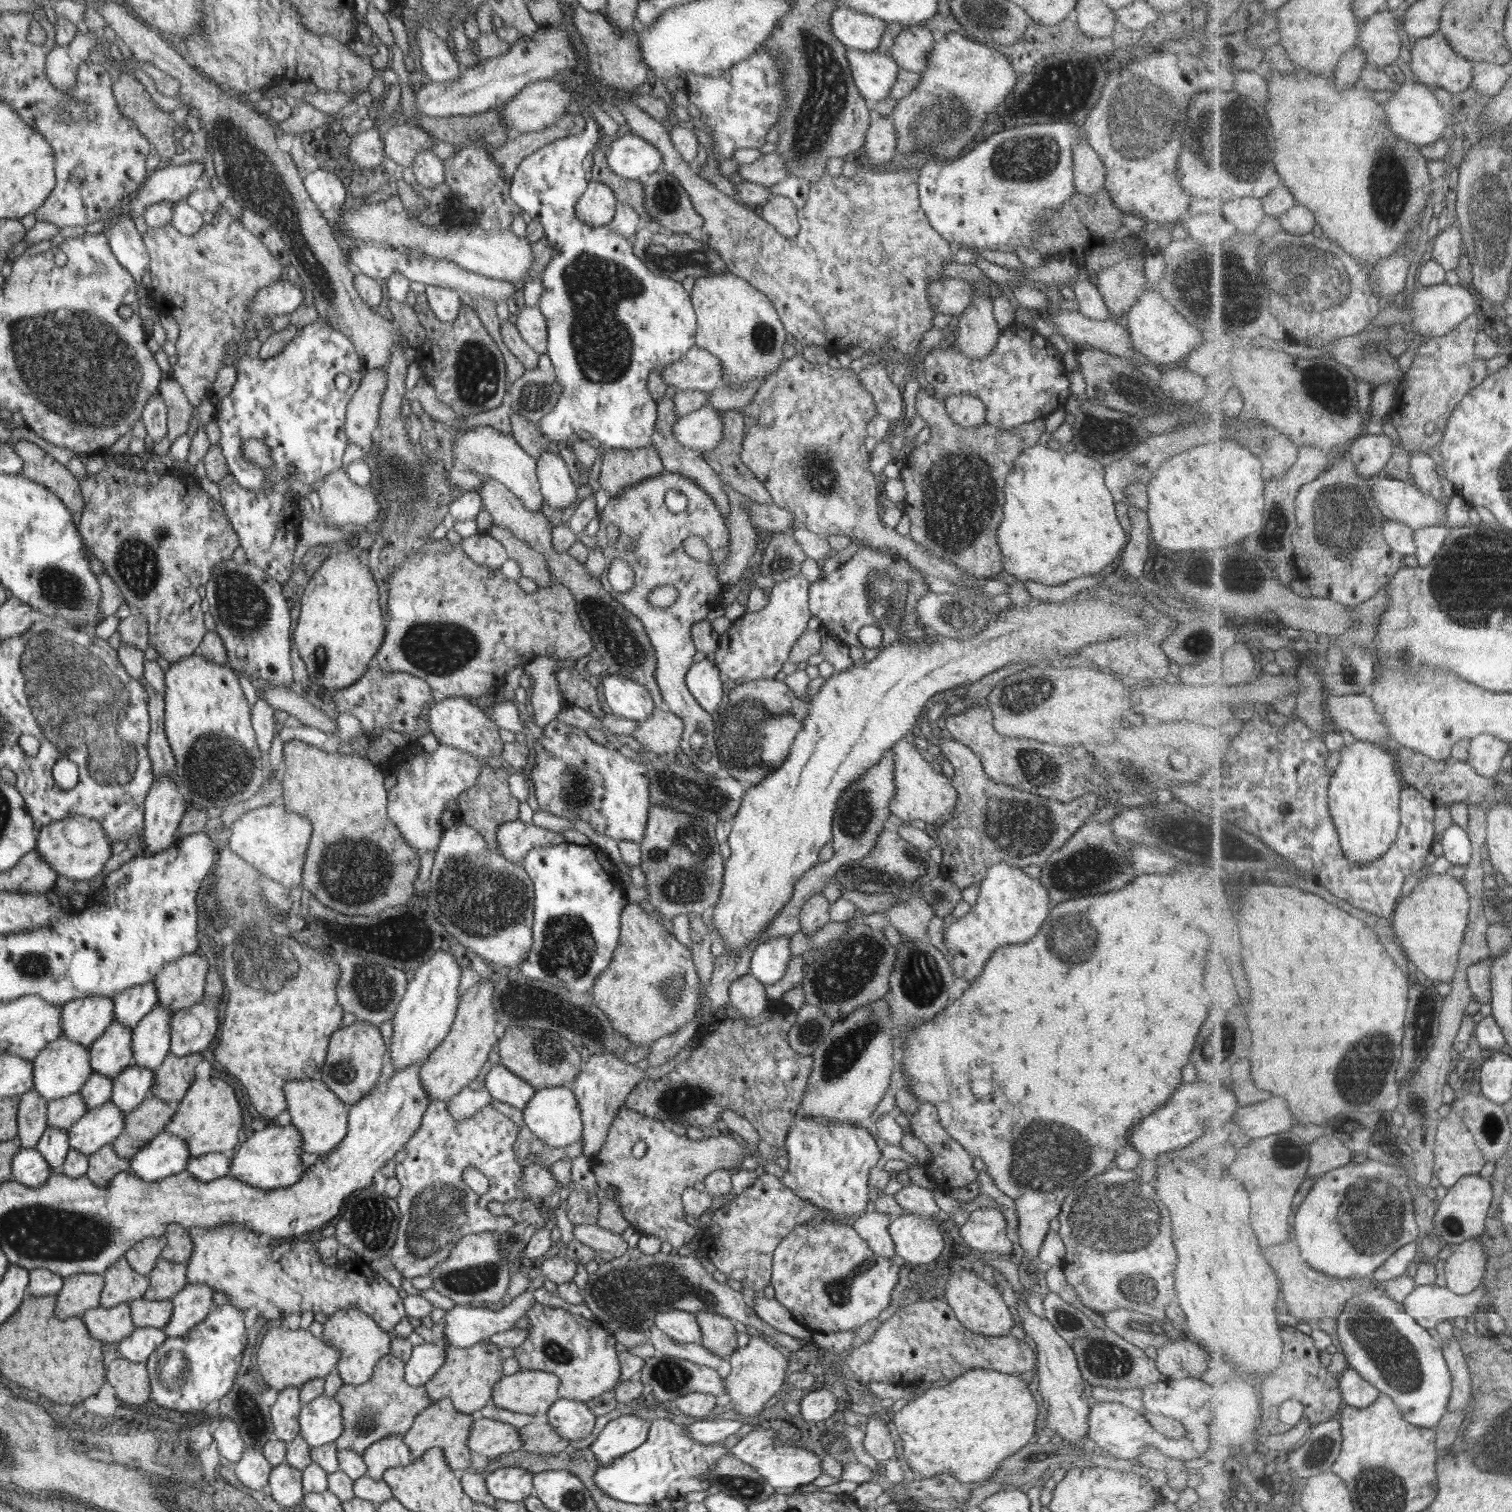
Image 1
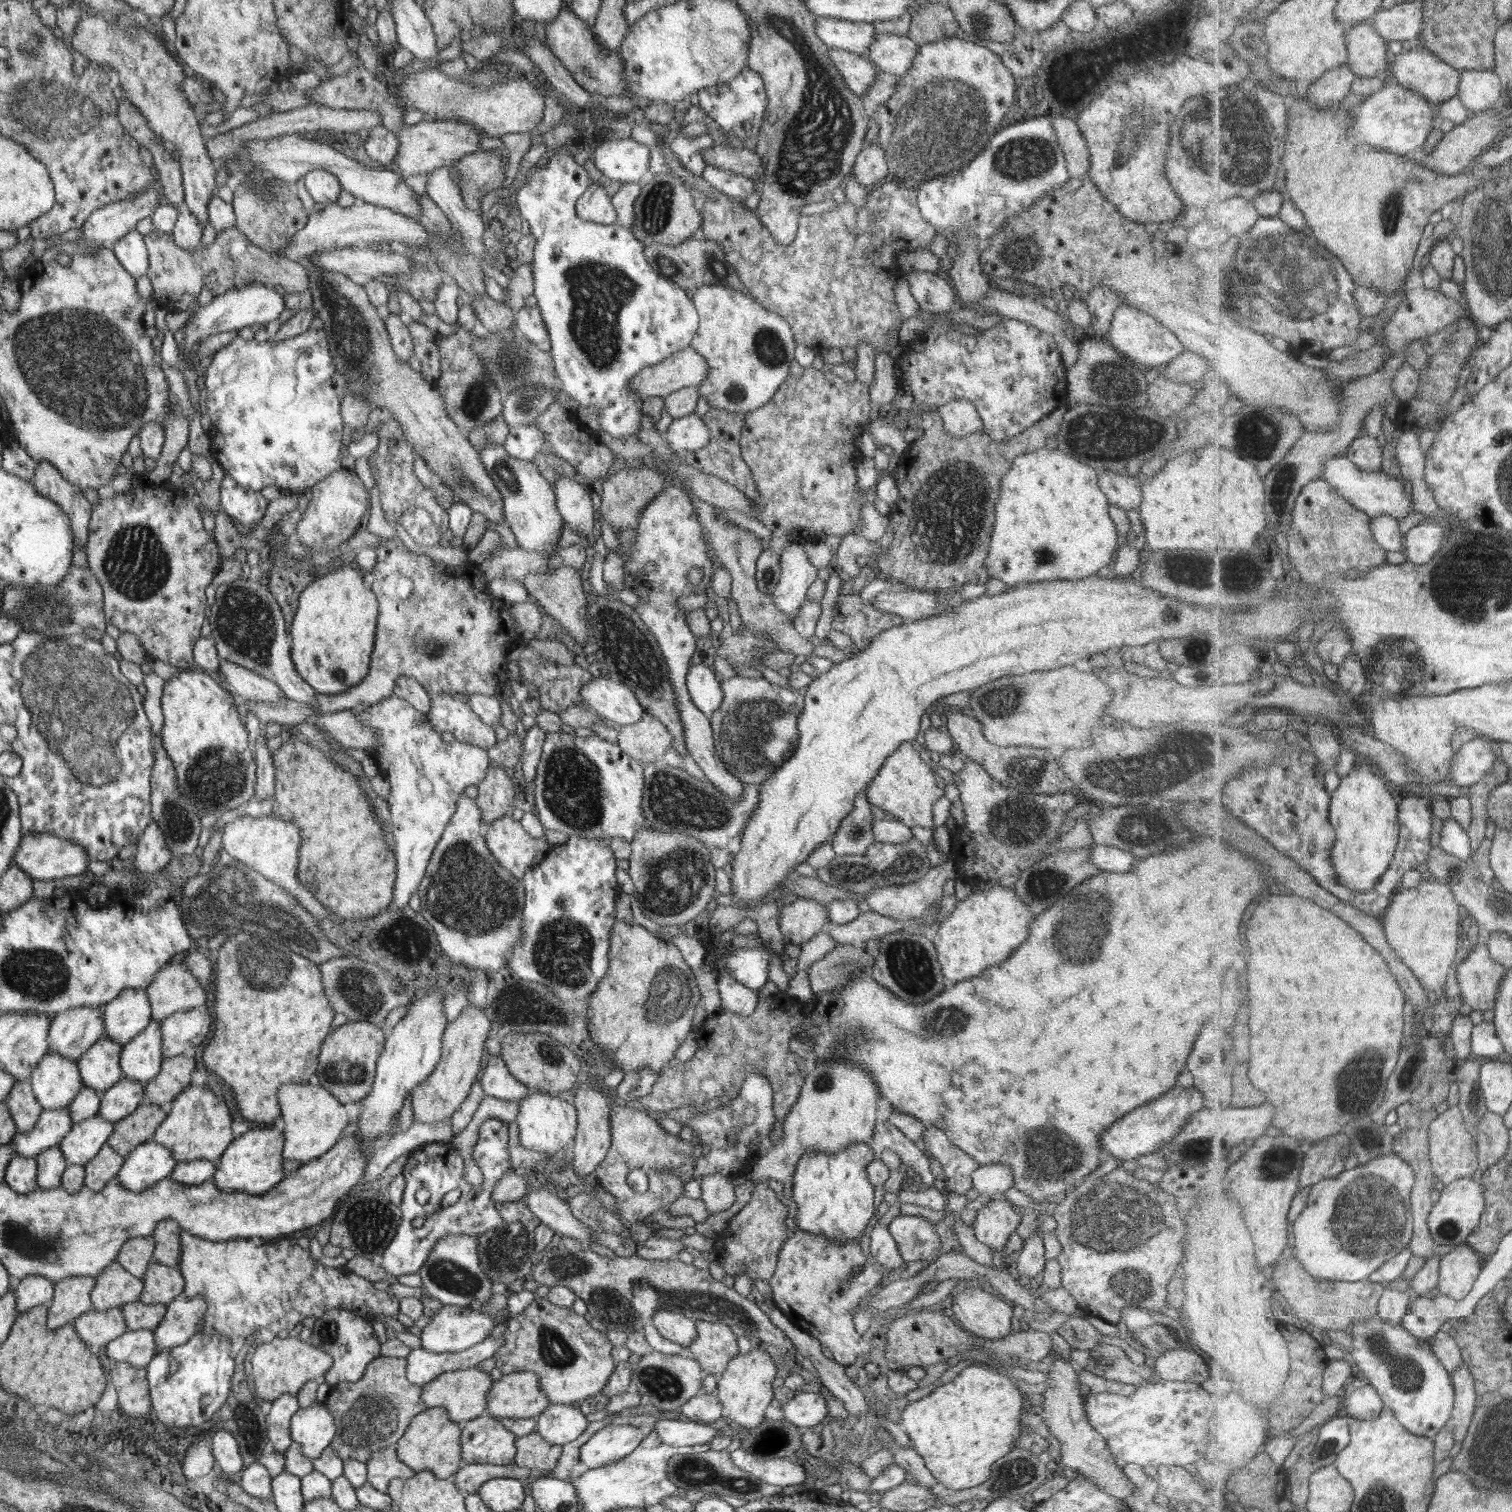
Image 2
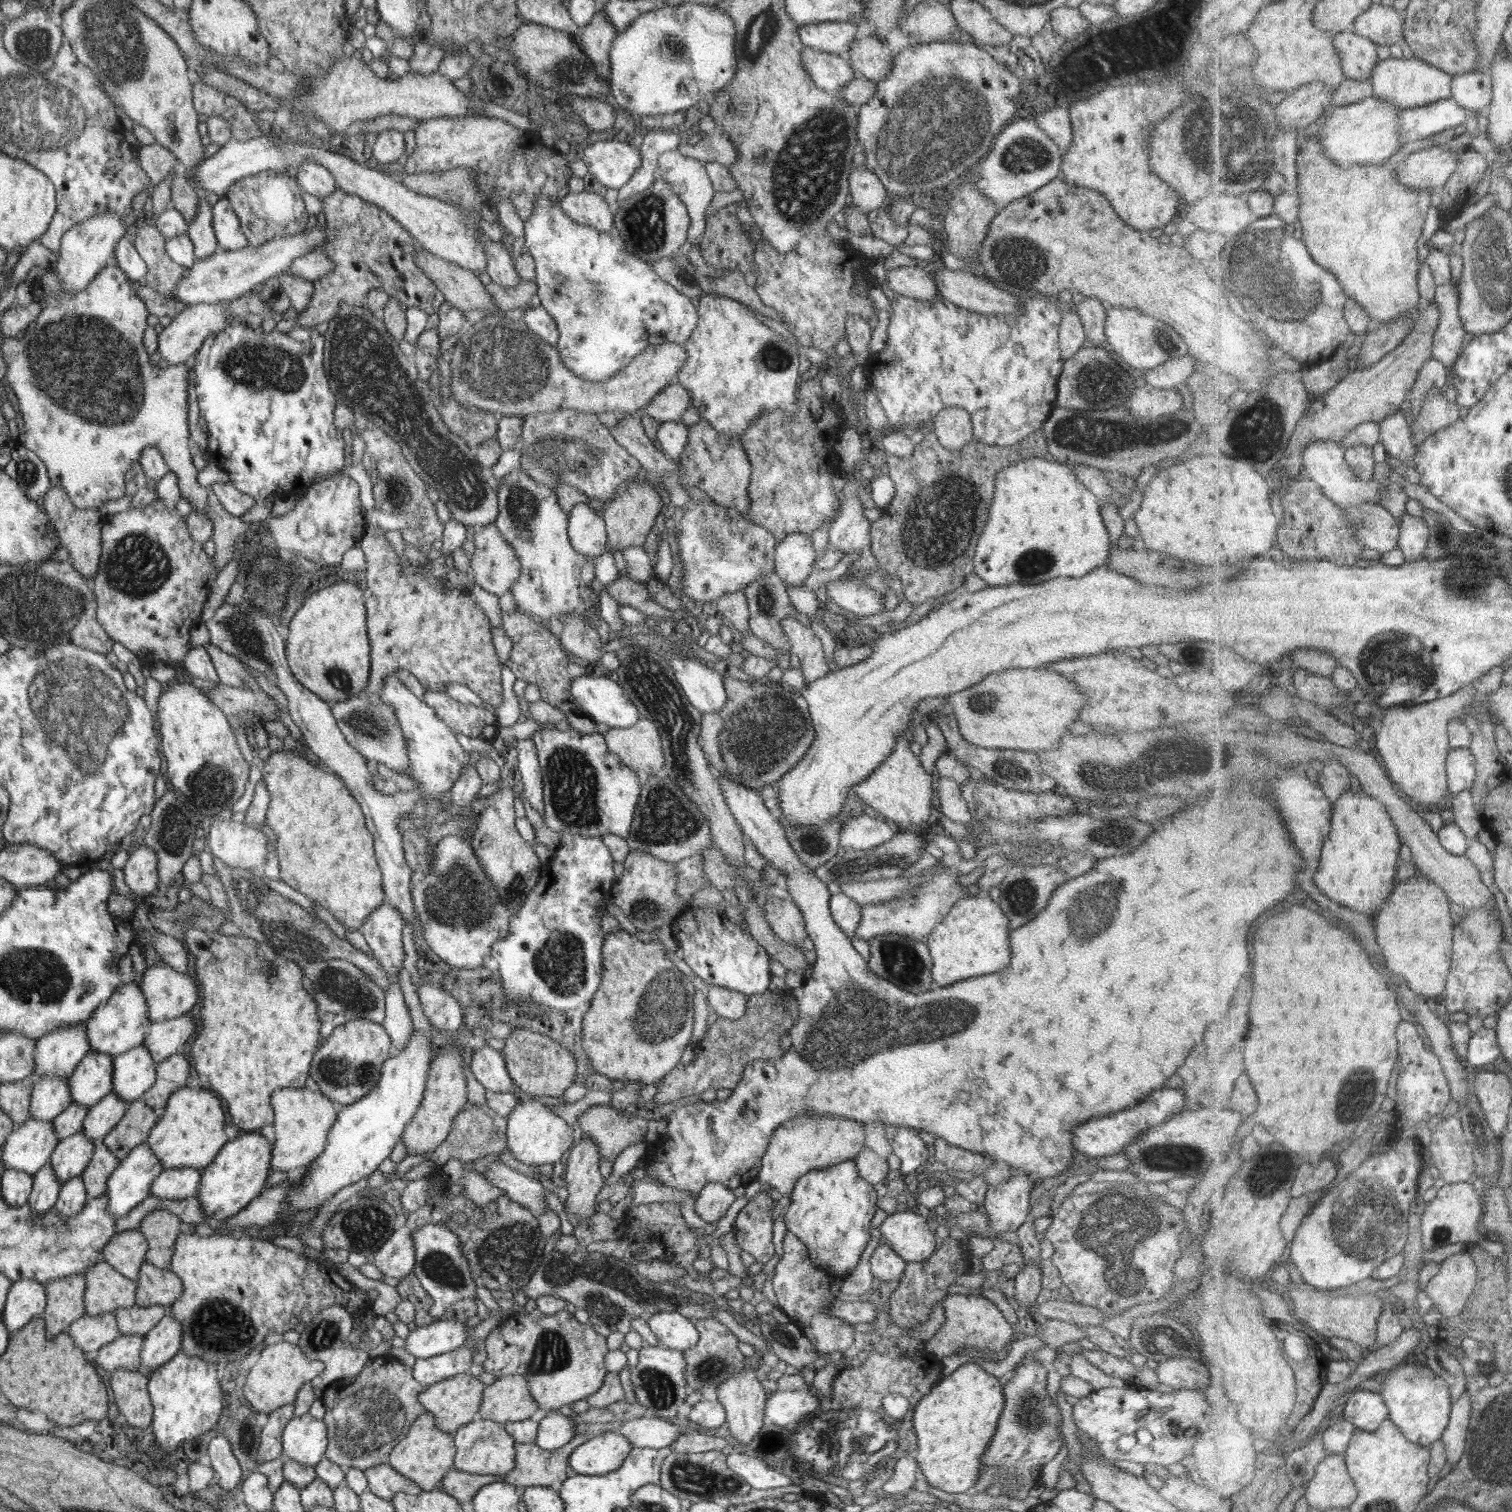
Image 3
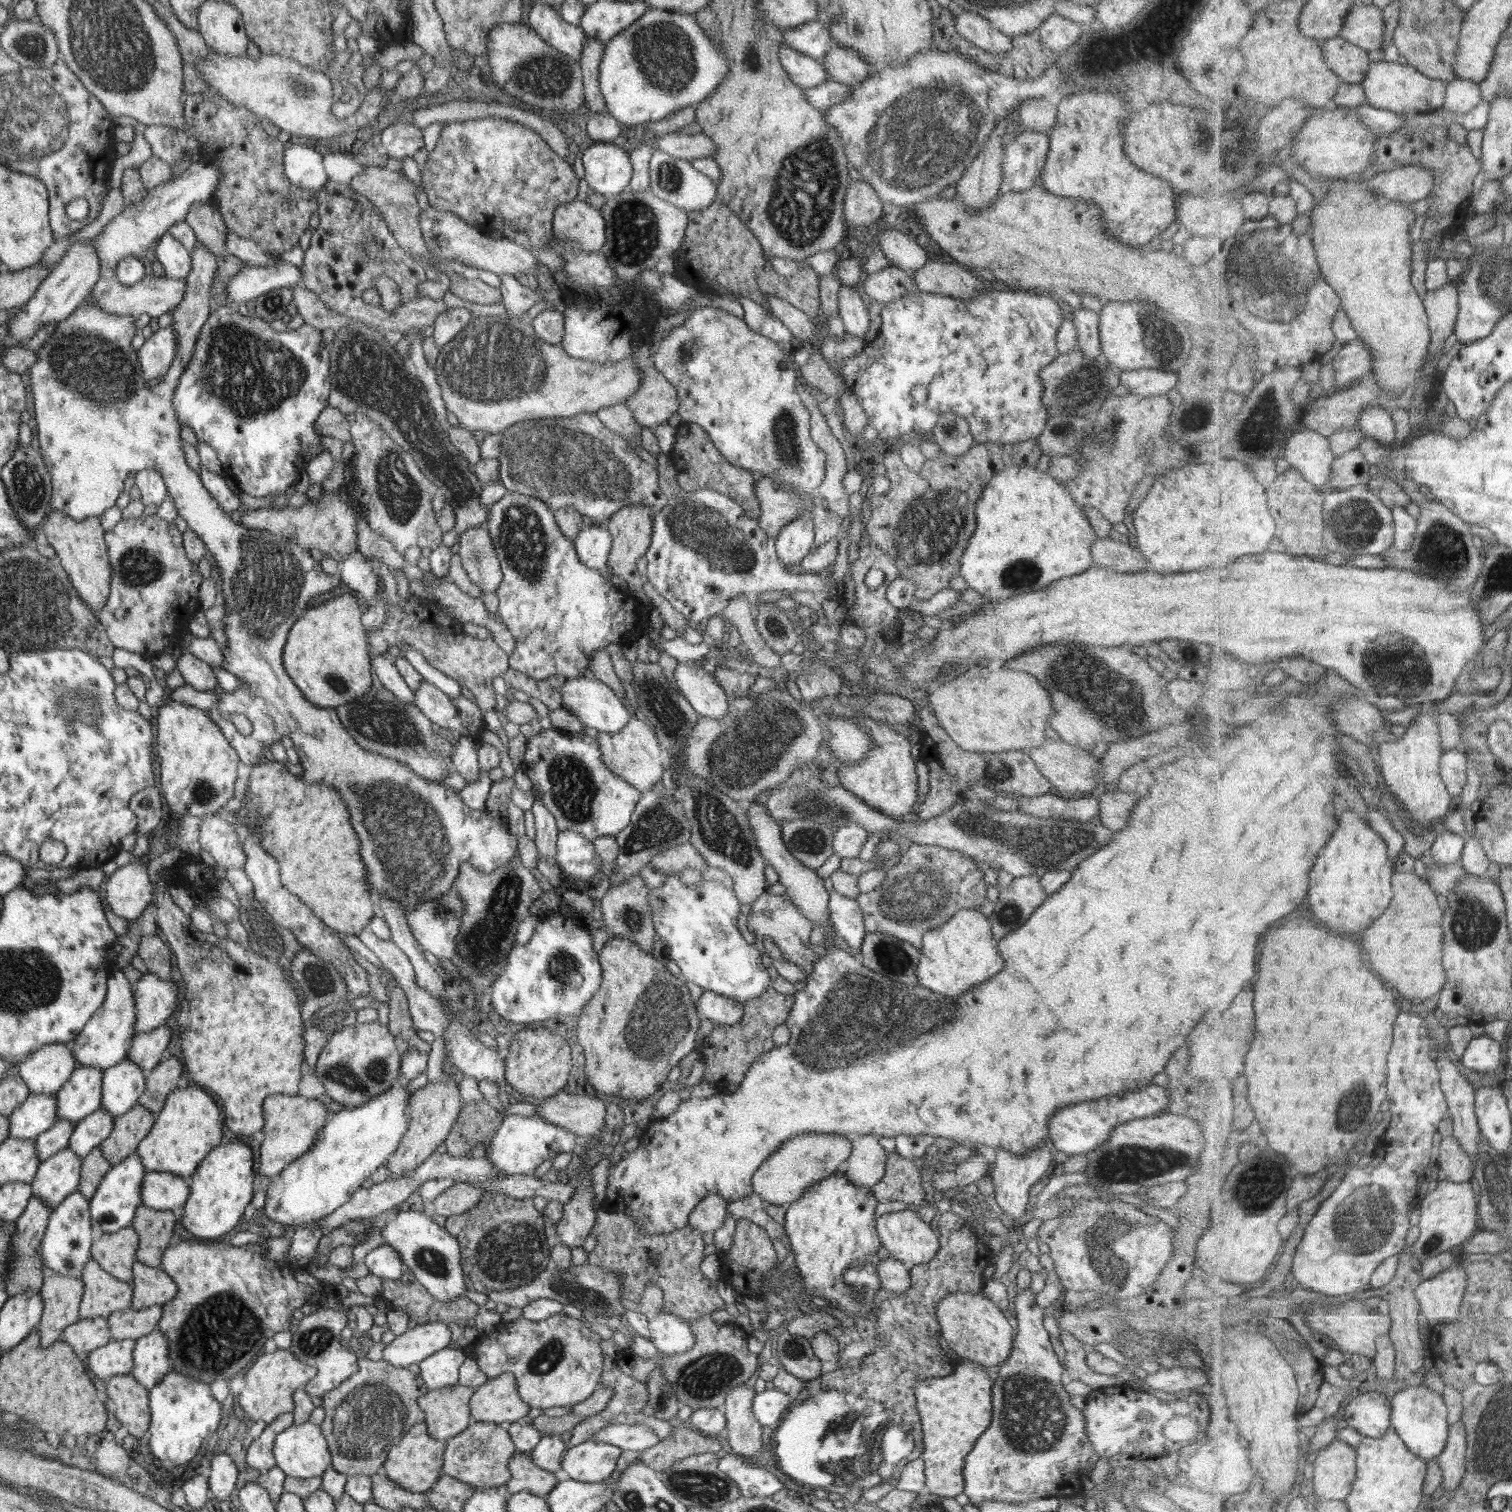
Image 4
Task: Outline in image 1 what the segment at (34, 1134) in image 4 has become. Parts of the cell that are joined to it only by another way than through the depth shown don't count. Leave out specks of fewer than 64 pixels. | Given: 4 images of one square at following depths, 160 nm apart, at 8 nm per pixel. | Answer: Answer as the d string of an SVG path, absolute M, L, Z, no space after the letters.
M63 1035L42 1050L32 1064L35 1089L48 1102L77 1093L94 1074L89 1048L82 1044L76 1044L76 1042L68 1040L68 1038L64 1038Z

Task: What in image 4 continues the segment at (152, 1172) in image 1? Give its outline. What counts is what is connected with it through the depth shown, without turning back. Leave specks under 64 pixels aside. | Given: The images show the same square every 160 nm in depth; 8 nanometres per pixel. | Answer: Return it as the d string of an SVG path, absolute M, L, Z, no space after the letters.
M134 1153L122 1163L115 1164L100 1181L92 1199L89 1200L90 1218L95 1235L113 1233L130 1227L137 1208L141 1205L141 1187L148 1174L141 1156Z

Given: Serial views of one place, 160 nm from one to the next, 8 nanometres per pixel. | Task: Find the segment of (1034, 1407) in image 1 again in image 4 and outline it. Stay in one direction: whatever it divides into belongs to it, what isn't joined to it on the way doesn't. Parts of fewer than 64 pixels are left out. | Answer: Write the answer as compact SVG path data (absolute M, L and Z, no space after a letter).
M963 1361L942 1378L925 1378L914 1385L917 1408L921 1418L924 1448L921 1459L925 1466L925 1491L935 1496L955 1498L964 1493L965 1482L962 1476L966 1455L976 1444L978 1436L990 1426L993 1414L992 1404L993 1380L978 1364Z

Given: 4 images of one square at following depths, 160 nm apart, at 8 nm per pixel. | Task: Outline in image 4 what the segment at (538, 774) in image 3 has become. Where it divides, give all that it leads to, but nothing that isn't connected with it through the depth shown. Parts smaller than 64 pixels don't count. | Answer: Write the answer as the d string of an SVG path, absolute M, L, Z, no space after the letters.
M534 785L531 791L534 799L531 810L535 818L535 844L541 856L552 861L557 855L556 843L559 830L554 815L544 808L544 802L540 800L541 794L537 786Z

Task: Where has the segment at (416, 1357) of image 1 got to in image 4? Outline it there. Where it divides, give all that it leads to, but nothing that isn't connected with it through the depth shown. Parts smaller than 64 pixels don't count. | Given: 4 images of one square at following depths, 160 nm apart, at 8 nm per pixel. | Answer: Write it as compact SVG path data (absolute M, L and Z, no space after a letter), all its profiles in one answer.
M443 1348L419 1362L419 1375L428 1390L434 1390L458 1383L458 1368L467 1358L464 1350Z

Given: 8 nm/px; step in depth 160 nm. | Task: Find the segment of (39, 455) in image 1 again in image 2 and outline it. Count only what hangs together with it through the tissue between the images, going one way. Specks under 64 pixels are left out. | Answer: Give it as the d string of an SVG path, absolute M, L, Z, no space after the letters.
M47 460L37 462L32 483L42 496L57 501L58 506L65 509L66 516L73 525L74 544L78 544L78 548L85 551L90 538L88 528L92 523L93 506L84 496L84 492L68 482Z

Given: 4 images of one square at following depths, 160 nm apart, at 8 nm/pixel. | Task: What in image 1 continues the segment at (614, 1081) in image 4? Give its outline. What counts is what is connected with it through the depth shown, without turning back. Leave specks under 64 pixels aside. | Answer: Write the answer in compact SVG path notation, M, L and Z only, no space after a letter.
M628 903L623 908L620 922L621 931L613 960L609 968L598 975L593 986L594 1002L606 1012L614 1030L630 1044L652 1046L656 1040L676 1034L696 1016L700 1003L700 978L692 963L691 950L680 943L663 922L658 923L652 918L640 903Z

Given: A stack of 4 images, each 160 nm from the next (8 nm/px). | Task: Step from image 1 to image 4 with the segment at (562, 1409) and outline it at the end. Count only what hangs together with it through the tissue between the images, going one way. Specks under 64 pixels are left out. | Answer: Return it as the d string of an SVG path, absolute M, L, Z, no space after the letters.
M546 1433L545 1435L541 1435L541 1439L533 1448L531 1455L533 1461L540 1468L562 1476L561 1459L567 1449L568 1445L564 1444L561 1435Z

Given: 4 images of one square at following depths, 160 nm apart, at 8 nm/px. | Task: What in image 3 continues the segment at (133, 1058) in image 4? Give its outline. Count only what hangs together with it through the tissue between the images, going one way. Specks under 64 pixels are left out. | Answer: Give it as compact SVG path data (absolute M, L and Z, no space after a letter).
M192 1016L152 1022L146 1032L144 1048L148 1048L155 1063L177 1054L178 1050L194 1036L196 1020Z

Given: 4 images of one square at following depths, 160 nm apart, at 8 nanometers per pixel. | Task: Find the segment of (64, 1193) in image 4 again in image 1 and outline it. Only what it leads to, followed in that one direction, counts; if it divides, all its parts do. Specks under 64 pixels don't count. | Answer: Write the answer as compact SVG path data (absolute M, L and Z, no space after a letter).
M111 1100L87 1111L68 1130L70 1149L90 1156L113 1144L124 1131L125 1115Z

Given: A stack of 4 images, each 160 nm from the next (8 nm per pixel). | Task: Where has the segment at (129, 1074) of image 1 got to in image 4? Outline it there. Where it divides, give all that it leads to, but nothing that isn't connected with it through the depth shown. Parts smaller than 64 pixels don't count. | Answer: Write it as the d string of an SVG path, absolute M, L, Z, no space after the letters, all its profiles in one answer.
M100 1106L92 1115L76 1123L68 1148L83 1159L109 1139L113 1133L114 1122L115 1119L110 1112Z

